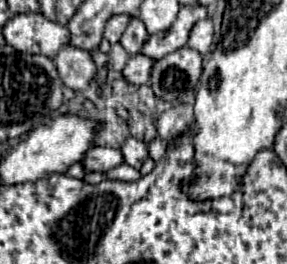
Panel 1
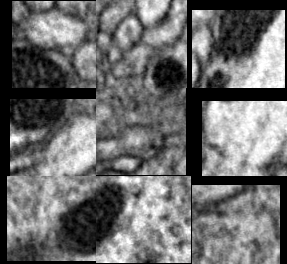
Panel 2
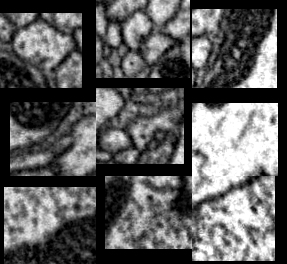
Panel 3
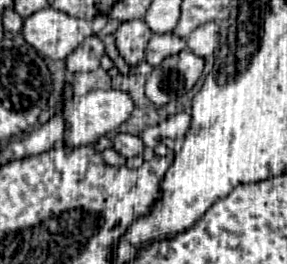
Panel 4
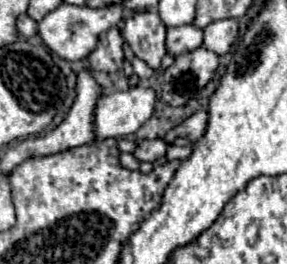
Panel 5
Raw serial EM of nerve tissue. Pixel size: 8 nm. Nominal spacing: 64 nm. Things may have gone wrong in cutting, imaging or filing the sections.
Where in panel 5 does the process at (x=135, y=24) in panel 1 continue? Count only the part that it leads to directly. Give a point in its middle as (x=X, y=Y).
(x=148, y=37)

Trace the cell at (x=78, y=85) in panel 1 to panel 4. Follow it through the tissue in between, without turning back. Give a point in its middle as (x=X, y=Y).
(x=88, y=58)

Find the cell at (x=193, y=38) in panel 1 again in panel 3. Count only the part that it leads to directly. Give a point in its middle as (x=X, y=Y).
(x=197, y=53)

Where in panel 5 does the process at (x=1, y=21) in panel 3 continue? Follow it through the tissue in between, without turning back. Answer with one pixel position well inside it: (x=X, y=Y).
(x=26, y=25)

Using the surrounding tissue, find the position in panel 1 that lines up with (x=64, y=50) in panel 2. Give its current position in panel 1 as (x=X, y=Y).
(x=49, y=55)

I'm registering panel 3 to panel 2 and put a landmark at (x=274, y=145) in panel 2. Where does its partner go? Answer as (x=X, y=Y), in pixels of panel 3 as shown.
(x=257, y=154)

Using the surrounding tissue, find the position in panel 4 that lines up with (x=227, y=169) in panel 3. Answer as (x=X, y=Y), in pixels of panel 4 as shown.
(x=233, y=146)

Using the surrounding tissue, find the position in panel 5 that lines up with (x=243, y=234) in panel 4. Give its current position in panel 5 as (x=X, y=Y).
(x=259, y=225)

